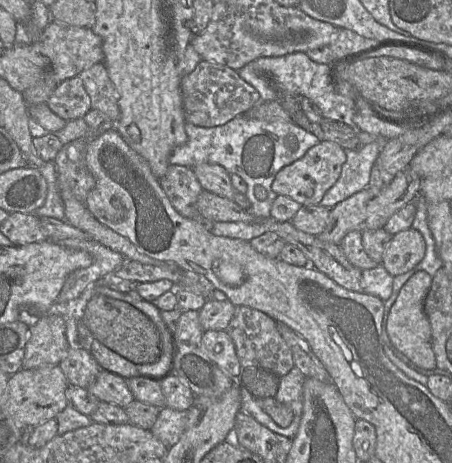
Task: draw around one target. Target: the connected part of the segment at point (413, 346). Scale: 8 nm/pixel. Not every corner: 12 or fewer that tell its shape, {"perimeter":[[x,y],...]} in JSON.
{"perimeter":[[415,272],[386,322],[392,344],[436,368],[424,301],[432,276]]}

